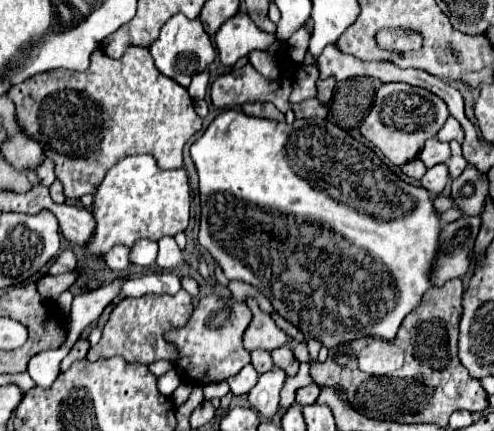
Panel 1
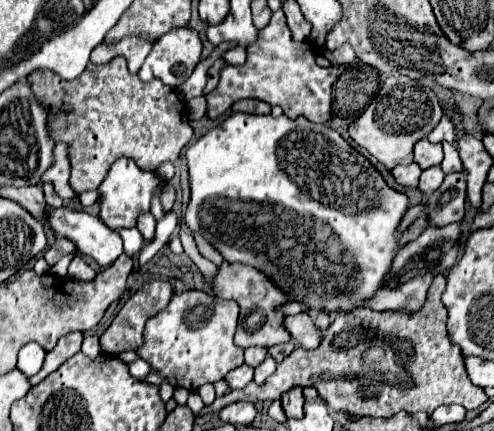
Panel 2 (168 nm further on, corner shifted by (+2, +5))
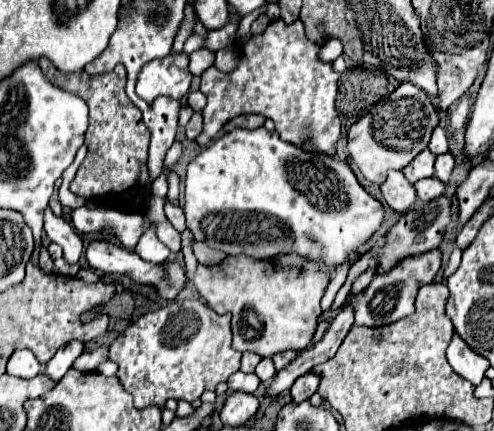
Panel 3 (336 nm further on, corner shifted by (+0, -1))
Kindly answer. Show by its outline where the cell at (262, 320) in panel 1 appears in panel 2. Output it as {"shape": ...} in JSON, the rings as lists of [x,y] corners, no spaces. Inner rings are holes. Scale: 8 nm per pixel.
{"shape":[[[224,262],[220,266],[220,272],[214,280],[214,294],[226,300],[236,300],[240,304],[240,320],[238,320],[238,330],[236,330],[236,346],[240,348],[250,348],[250,346],[276,346],[282,342],[290,340],[288,330],[284,328],[282,320],[284,314],[278,310],[280,304],[284,304],[288,298],[266,278],[260,276],[260,272],[256,272],[256,268],[240,264],[240,262]]]}

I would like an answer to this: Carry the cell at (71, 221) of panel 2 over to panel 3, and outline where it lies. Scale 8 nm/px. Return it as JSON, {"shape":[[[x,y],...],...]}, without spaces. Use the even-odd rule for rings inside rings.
{"shape":[[[94,240],[88,248],[86,248],[86,258],[88,264],[94,270],[100,272],[114,272],[114,274],[122,274],[122,276],[130,276],[132,282],[136,284],[148,284],[154,286],[158,292],[160,300],[176,300],[180,296],[180,292],[186,286],[186,272],[182,268],[182,264],[178,262],[168,262],[168,264],[152,264],[152,262],[144,262],[136,252],[130,252],[114,242],[102,242],[102,240]]]}

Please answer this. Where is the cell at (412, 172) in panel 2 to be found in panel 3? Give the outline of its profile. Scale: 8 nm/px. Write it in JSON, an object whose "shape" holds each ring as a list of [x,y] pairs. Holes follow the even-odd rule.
{"shape":[[[390,170],[380,190],[382,190],[386,204],[396,212],[406,212],[416,202],[416,190],[410,182],[406,182],[400,170]]]}

